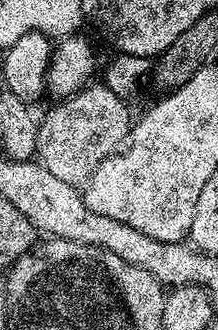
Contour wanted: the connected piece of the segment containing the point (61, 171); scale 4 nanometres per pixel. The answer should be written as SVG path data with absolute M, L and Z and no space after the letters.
M90 83L77 93L58 100L56 104L58 105L45 118L40 118L37 126L36 156L41 164L47 167L47 171L51 171L51 175L63 179L63 183L81 187L88 182L90 175L99 167L103 158L118 152L126 144L131 133L131 117L129 121L129 109L125 106L128 104L126 98L115 95L115 91L111 91L104 83L98 85Z

